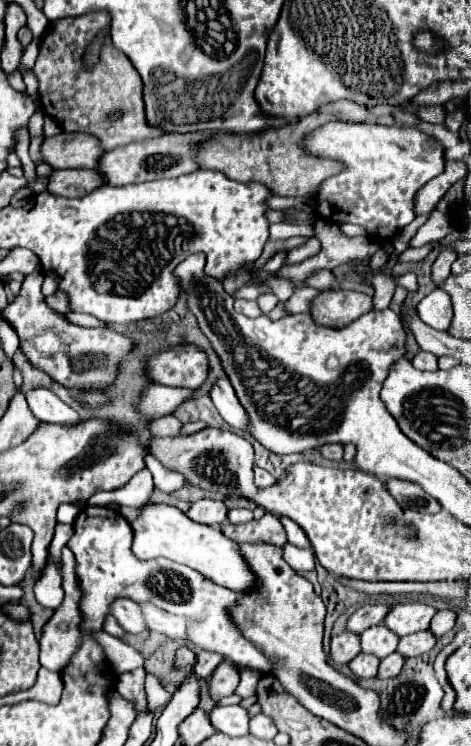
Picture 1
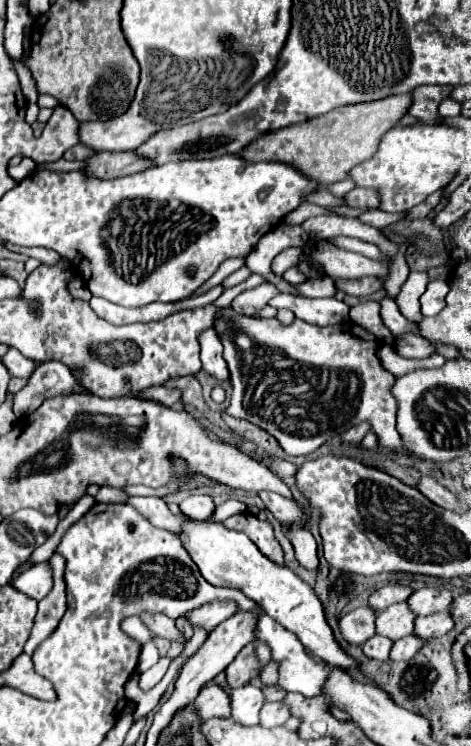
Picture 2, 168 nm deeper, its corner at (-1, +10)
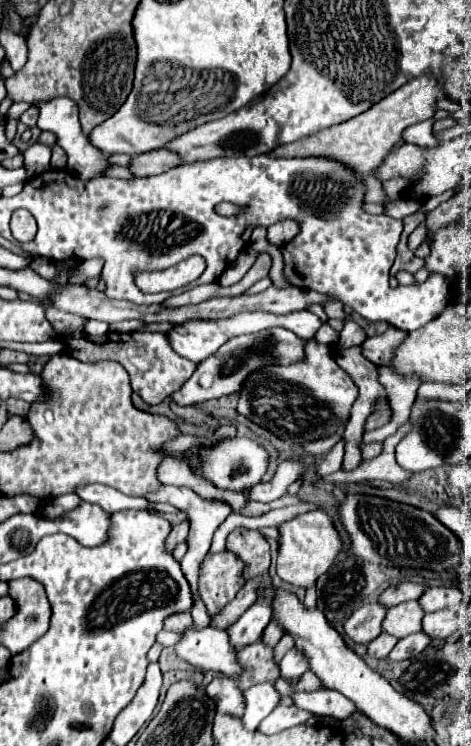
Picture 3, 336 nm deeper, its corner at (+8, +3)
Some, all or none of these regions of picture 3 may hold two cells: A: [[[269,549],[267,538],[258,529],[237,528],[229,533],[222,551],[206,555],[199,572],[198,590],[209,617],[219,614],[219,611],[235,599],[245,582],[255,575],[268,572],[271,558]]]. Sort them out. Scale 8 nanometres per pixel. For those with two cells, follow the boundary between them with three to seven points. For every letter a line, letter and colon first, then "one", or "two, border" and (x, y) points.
A: two, border (223, 548), (242, 560), (242, 575), (247, 580)

